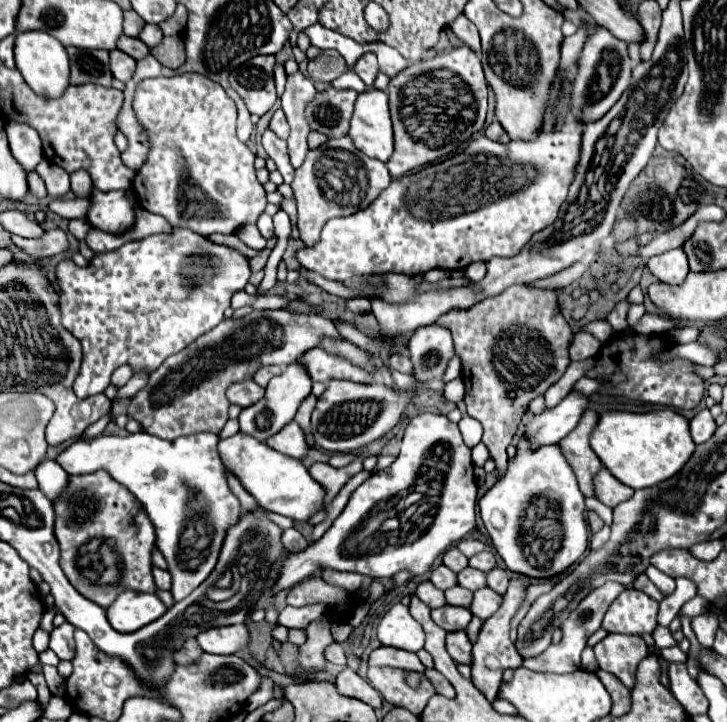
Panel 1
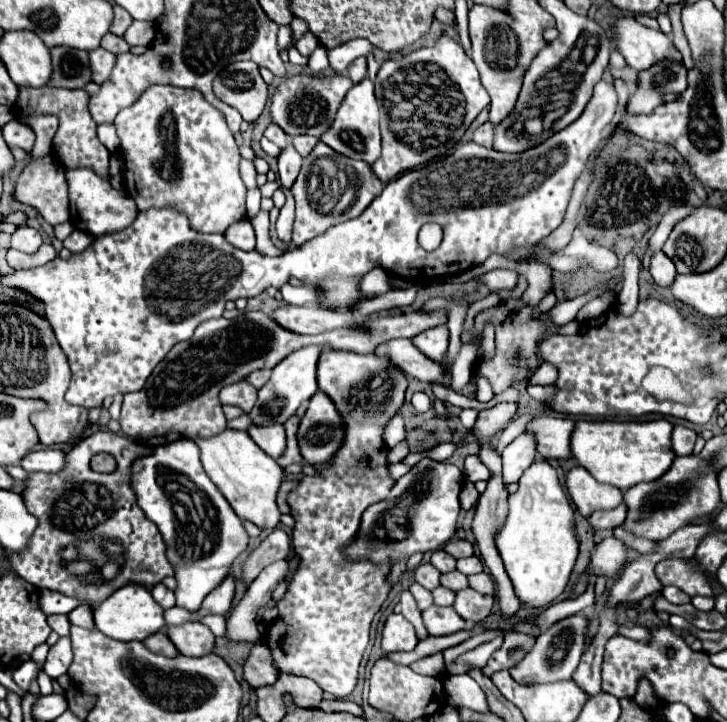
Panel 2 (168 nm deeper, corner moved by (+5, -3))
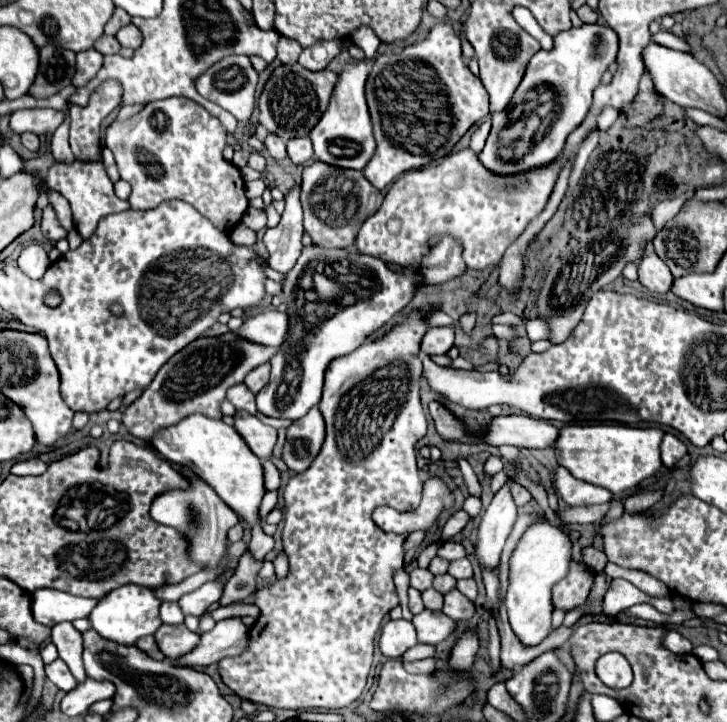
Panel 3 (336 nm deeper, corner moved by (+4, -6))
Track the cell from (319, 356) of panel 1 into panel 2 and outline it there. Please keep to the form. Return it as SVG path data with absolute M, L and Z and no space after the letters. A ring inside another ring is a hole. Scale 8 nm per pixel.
M323 351L317 363L317 383L319 389L335 401L339 413L345 419L345 445L341 451L337 451L329 469L321 469L319 477L303 477L299 487L289 493L287 503L291 505L291 515L295 517L291 543L295 553L301 557L301 567L289 579L289 587L283 599L277 601L279 617L269 625L265 643L273 653L273 665L277 671L311 677L321 685L323 691L341 699L347 697L357 683L361 655L369 643L369 625L391 589L387 583L387 573L391 567L377 567L369 561L349 563L339 553L339 549L355 537L365 507L385 499L389 487L395 483L387 473L387 447L381 439L381 431L391 415L401 409L407 379L403 371L393 367L387 359L379 359L375 355L357 355L349 351Z

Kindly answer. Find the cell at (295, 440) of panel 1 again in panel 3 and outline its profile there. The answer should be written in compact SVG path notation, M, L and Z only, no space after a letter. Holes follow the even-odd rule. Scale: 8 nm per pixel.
M236 410L234 428L248 442L248 448L260 460L266 460L272 454L272 448L276 444L276 430L272 426L262 424L256 416L250 416L242 410Z

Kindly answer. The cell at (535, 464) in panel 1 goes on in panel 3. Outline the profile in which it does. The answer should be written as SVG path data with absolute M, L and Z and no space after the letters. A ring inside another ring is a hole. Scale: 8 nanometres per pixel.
M536 522L518 540L510 556L510 586L506 594L506 612L510 626L524 646L536 646L550 634L552 586L568 574L572 544L568 536L548 522Z

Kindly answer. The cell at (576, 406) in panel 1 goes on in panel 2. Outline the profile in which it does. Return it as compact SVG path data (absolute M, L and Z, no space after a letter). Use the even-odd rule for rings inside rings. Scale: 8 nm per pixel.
M523 431L517 439L513 439L505 449L503 449L503 481L505 485L519 481L523 471L533 463L537 455L535 447L535 435L531 431Z

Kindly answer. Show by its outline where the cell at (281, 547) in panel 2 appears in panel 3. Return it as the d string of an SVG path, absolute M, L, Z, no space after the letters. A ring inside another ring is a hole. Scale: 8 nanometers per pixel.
M246 552L238 564L238 570L234 572L234 576L226 582L224 594L218 600L220 606L228 606L232 602L244 600L246 596L256 592L256 578L258 578L258 570L260 570L262 562L256 564L256 560L252 560L250 552Z

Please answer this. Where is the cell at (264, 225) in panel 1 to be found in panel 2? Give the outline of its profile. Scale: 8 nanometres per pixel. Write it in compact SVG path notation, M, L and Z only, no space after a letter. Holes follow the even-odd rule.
M253 189L247 193L247 219L253 219L259 211L259 201L261 201L261 193L259 189Z

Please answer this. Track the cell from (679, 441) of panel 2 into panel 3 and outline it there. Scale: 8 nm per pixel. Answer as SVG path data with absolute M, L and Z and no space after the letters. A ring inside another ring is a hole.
M664 434L664 440L660 444L660 454L662 454L662 464L670 468L686 454L686 446L674 434Z

